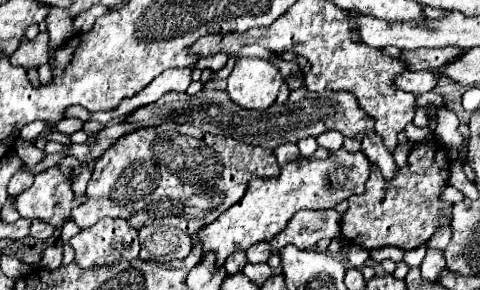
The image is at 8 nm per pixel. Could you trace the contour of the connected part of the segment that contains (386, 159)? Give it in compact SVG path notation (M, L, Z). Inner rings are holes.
M364 133L362 137L362 153L380 167L382 175L386 179L392 179L394 173L396 173L396 163L394 163L394 157L392 153L384 147L384 141L380 135L376 133Z

